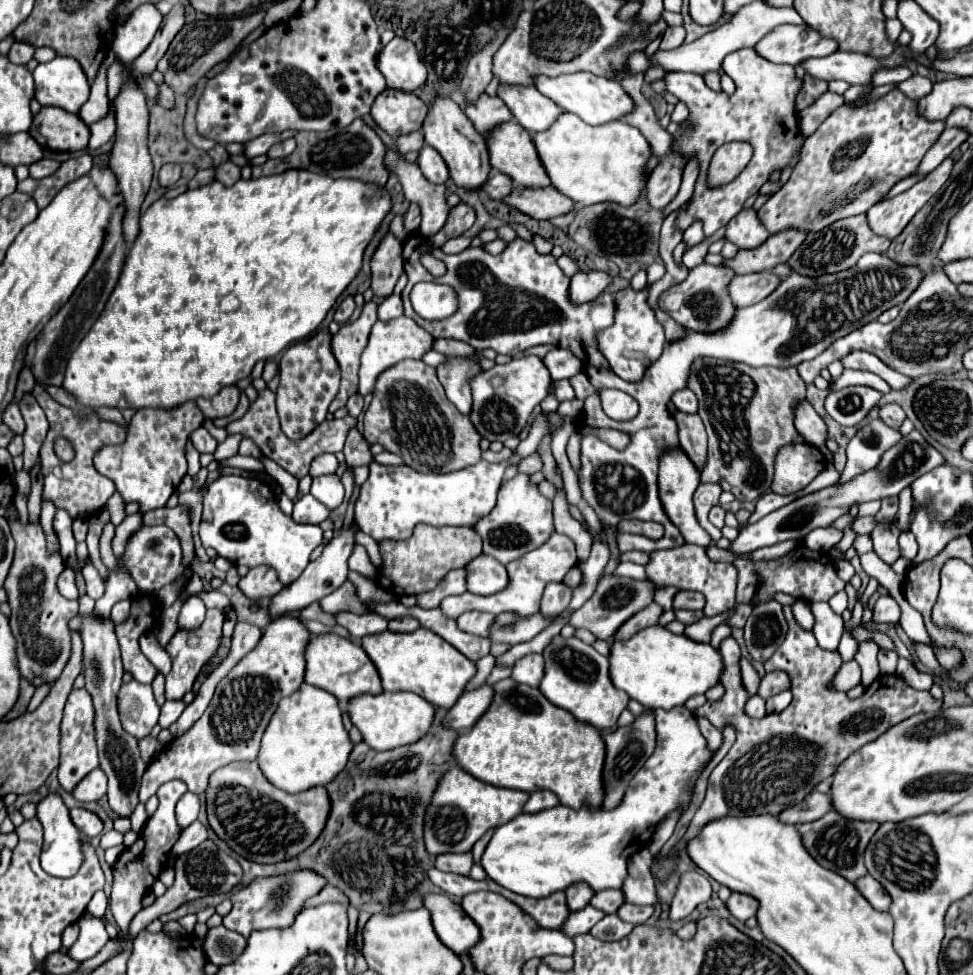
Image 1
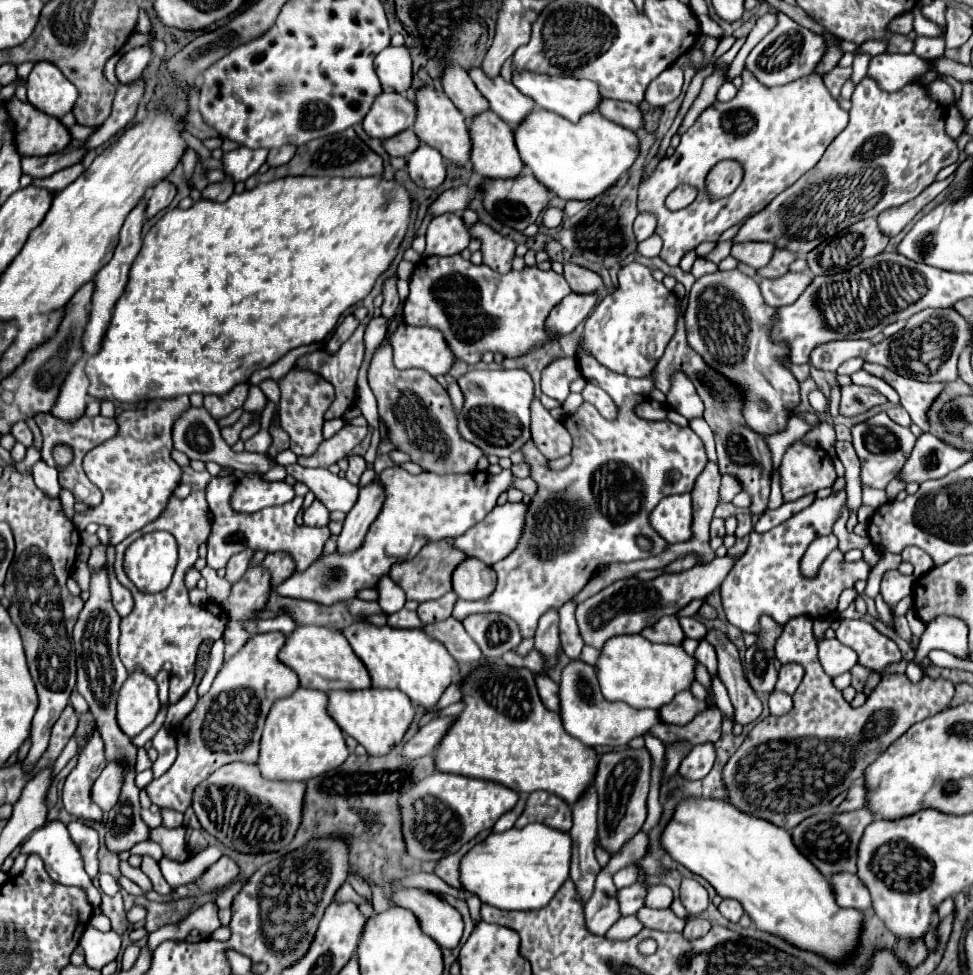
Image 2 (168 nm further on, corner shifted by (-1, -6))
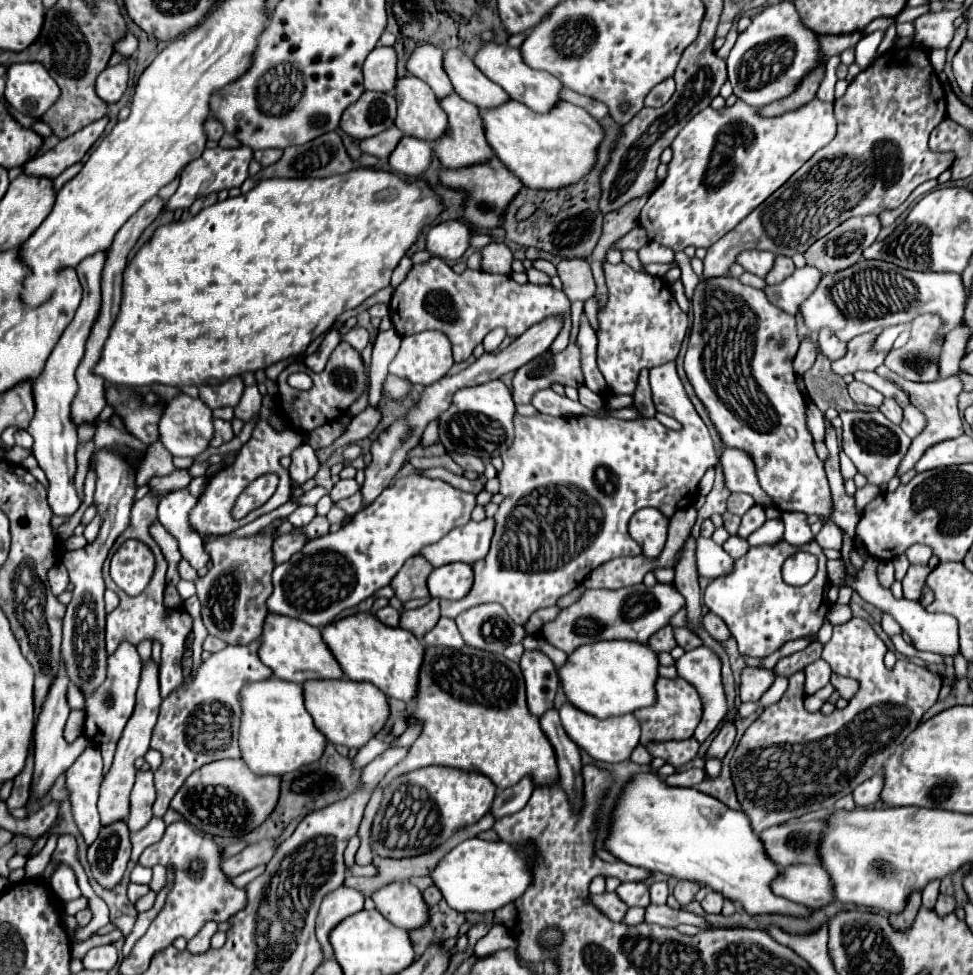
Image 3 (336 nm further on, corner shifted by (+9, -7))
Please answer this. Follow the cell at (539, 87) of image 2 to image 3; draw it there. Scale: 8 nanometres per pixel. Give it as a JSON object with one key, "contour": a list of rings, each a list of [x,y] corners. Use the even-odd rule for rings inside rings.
{"contour":[[[486,43],[478,51],[478,55],[474,57],[474,63],[476,63],[476,67],[488,79],[492,79],[494,83],[498,83],[510,95],[510,99],[524,103],[526,107],[530,107],[536,113],[550,113],[550,109],[554,109],[554,105],[558,105],[562,101],[560,99],[560,91],[564,89],[564,83],[558,77],[554,77],[554,75],[550,75],[546,71],[534,71],[534,69],[530,69],[522,61],[520,49],[512,49],[506,43],[504,45]]]}

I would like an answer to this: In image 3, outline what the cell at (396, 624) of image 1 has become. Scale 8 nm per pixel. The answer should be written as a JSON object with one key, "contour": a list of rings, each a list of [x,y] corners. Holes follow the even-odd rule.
{"contour":[[[384,607],[384,609],[380,609],[378,613],[376,613],[376,617],[384,623],[384,625],[388,625],[388,627],[398,627],[398,623],[400,623],[400,611],[396,611],[394,607]]]}

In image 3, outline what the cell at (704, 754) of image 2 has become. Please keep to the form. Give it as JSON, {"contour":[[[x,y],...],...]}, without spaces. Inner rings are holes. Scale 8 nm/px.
{"contour":[[[688,767],[684,771],[672,773],[666,777],[668,785],[676,785],[676,787],[694,787],[704,779],[704,771],[698,767]]]}

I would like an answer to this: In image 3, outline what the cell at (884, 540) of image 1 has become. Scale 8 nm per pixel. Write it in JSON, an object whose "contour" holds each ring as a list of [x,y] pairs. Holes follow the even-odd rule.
{"contour":[[[880,561],[880,565],[878,565],[878,581],[886,589],[892,587],[892,583],[894,583],[894,567],[892,567],[890,561]]]}

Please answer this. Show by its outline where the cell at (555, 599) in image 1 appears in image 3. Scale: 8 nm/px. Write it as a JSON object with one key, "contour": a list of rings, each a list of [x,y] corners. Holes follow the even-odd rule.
{"contour":[[[524,651],[520,661],[524,681],[526,681],[526,695],[528,695],[528,709],[536,717],[540,717],[550,705],[554,705],[554,695],[558,689],[558,671],[548,655],[540,651]]]}

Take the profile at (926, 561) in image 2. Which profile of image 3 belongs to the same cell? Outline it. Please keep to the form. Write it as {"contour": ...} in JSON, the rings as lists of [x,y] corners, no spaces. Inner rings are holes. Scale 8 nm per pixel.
{"contour":[[[912,545],[908,551],[906,551],[906,557],[912,565],[928,565],[930,557],[932,557],[932,551],[926,549],[926,545]]]}

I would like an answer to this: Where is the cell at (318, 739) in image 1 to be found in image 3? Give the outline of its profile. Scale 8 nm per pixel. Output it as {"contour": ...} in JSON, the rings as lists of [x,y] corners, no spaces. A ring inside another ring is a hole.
{"contour":[[[270,677],[242,689],[240,749],[242,759],[254,775],[292,773],[324,755],[326,737],[318,733],[310,713],[306,711],[304,691],[300,685]]]}

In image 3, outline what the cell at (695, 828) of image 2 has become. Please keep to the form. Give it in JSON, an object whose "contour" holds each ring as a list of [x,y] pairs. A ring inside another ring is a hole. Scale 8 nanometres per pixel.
{"contour":[[[640,773],[624,789],[618,807],[614,811],[614,825],[610,837],[606,839],[606,849],[616,855],[620,861],[648,871],[660,871],[684,881],[698,881],[702,887],[708,887],[716,893],[722,893],[726,899],[744,907],[748,915],[790,915],[790,917],[808,917],[810,907],[792,903],[790,899],[778,897],[772,891],[772,883],[782,875],[782,869],[766,855],[760,835],[750,827],[748,817],[742,811],[726,807],[722,801],[714,799],[692,787],[670,787],[654,773]]]}

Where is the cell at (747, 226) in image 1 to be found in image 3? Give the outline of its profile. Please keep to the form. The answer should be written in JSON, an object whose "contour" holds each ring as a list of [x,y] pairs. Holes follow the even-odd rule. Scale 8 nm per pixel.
{"contour":[[[748,249],[748,251],[742,251],[736,257],[736,263],[740,263],[746,271],[750,271],[750,273],[754,273],[758,277],[764,277],[770,271],[772,263],[774,263],[774,253]]]}

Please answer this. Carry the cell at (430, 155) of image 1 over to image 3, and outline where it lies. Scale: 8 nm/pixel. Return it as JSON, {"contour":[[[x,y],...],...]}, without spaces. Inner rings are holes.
{"contour":[[[402,137],[388,163],[394,173],[420,179],[432,163],[432,145],[416,137]]]}

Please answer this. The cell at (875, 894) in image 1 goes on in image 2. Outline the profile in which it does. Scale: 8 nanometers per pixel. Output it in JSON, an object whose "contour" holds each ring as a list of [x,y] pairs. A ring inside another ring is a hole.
{"contour":[[[838,872],[830,878],[830,888],[834,890],[836,904],[842,908],[856,908],[866,910],[870,908],[870,892],[864,888],[864,884],[858,880],[856,874]]]}

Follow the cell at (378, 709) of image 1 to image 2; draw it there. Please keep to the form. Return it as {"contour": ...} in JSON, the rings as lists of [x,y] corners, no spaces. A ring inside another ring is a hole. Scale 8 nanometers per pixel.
{"contour":[[[364,688],[364,690],[340,690],[340,692],[328,692],[328,714],[338,722],[344,734],[352,736],[366,748],[372,756],[384,756],[388,754],[406,734],[412,718],[414,708],[412,702],[404,692],[398,690],[376,690],[376,688]]]}

